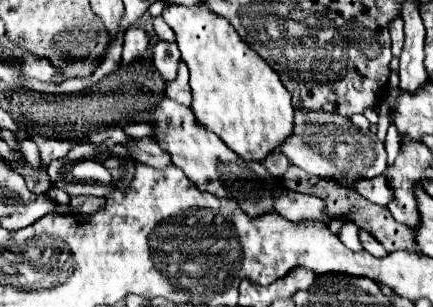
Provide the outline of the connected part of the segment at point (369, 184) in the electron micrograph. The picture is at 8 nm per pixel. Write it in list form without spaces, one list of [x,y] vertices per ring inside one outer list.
[[[376,176],[376,178],[358,178],[358,180],[354,180],[354,184],[350,188],[354,188],[354,192],[358,192],[366,200],[370,200],[374,204],[380,204],[380,206],[386,206],[392,200],[392,192],[386,186],[382,176]]]

